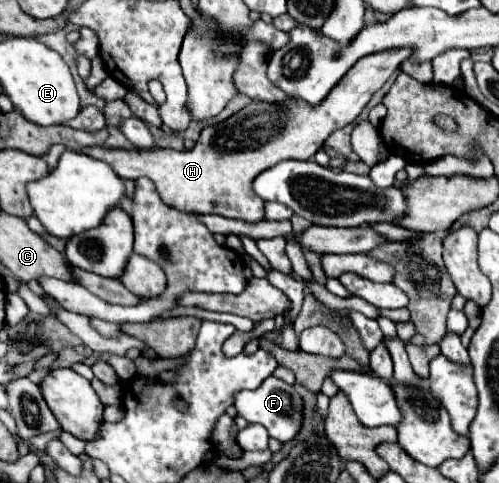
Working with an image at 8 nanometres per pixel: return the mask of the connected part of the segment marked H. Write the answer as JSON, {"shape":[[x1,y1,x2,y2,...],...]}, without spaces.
{"shape":[[393,49,361,57,337,83,337,89,333,89,333,93,329,93,329,97,315,107,305,105,305,101,297,101,295,97,289,97,285,103,251,101,223,123,203,127,191,151,171,151,159,147,153,151,123,151,95,147,85,149,83,153,109,163,121,179,149,177,155,183,161,199,181,211,217,213,249,223,261,221,265,201,253,193,253,179,263,169,269,169,279,161,311,159,335,129,355,121,371,95,383,87,389,75,407,57,409,49]]}

